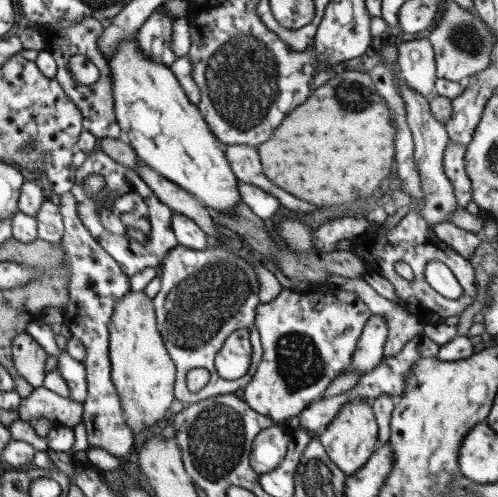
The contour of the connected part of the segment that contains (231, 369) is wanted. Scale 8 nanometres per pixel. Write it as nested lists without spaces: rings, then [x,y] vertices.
[[[247,327],[233,331],[214,356],[216,374],[225,380],[240,378],[250,364],[251,346],[249,346]]]

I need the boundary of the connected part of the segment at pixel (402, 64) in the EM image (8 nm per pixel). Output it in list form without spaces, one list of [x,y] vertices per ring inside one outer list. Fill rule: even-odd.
[[[425,38],[403,41],[397,45],[397,67],[403,82],[429,98],[434,90],[435,62],[434,52]]]

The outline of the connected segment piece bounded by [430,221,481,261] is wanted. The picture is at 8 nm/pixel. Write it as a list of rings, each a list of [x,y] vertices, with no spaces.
[[[447,221],[443,223],[436,223],[430,227],[433,236],[440,242],[452,248],[461,257],[469,261],[471,253],[479,245],[481,236],[466,232],[466,230],[459,229]]]

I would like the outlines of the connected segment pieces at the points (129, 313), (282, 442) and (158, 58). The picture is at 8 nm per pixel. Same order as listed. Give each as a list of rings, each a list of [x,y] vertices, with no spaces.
[[[130,291],[117,300],[107,330],[110,378],[119,396],[125,424],[131,428],[133,436],[148,435],[158,427],[173,402],[176,372],[159,336],[151,299],[146,298],[143,292]]]
[[[269,425],[259,431],[252,440],[249,466],[257,474],[272,471],[285,456],[288,436],[280,425]]]
[[[159,4],[136,33],[139,52],[157,64],[168,65],[177,58],[169,48],[171,21],[173,18],[164,11],[163,4]]]

